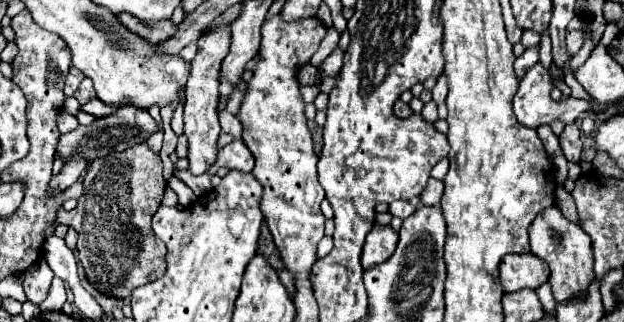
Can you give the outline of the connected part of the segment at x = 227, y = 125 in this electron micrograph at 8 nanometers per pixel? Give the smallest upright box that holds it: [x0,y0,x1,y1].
[219,110,243,139]

